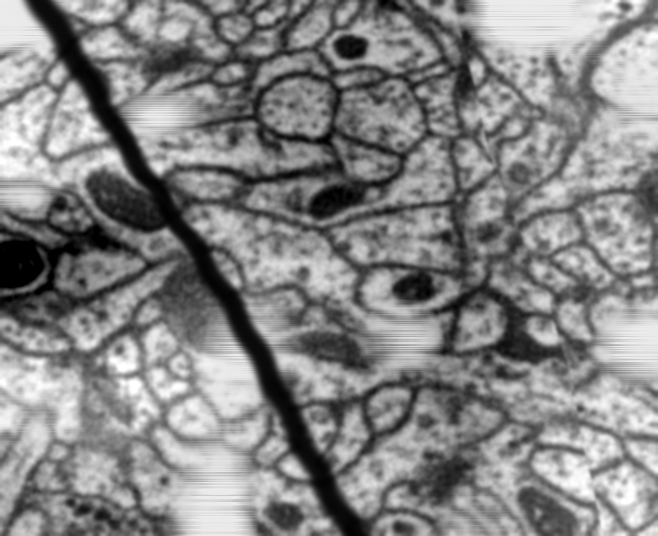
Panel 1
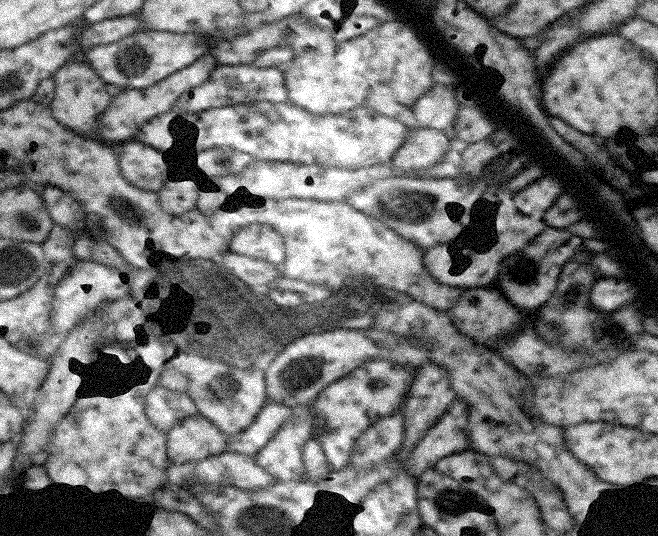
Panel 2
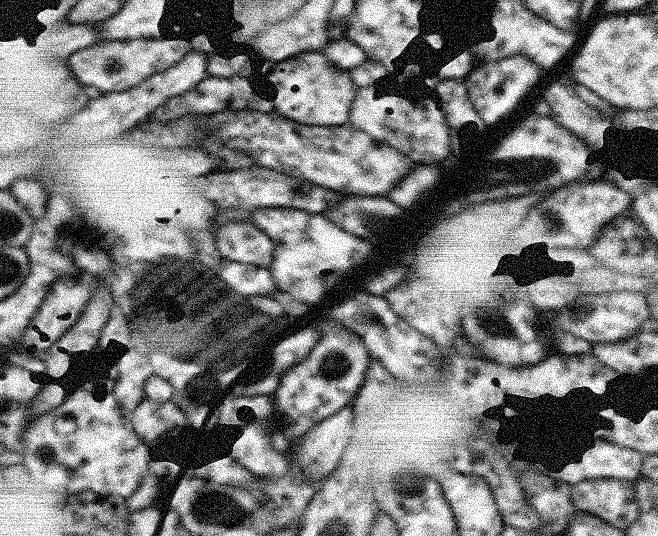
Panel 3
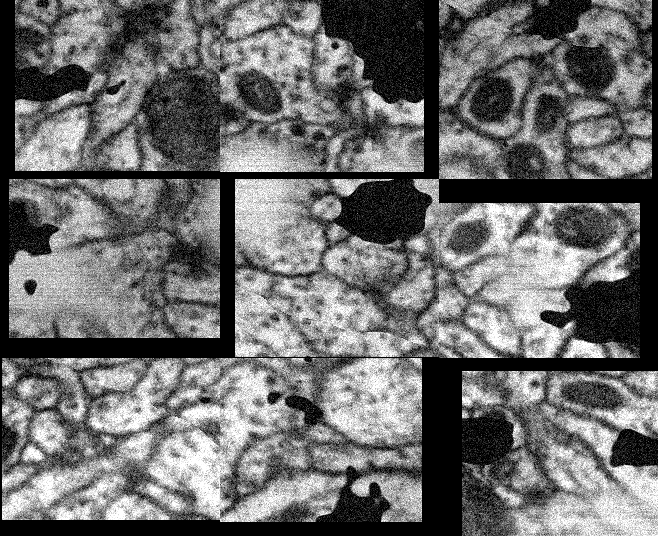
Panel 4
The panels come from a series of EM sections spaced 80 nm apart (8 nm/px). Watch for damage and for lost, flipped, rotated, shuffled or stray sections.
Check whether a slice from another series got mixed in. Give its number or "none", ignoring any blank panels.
none

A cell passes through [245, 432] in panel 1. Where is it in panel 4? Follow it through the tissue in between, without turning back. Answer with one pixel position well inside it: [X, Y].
[471, 279]

